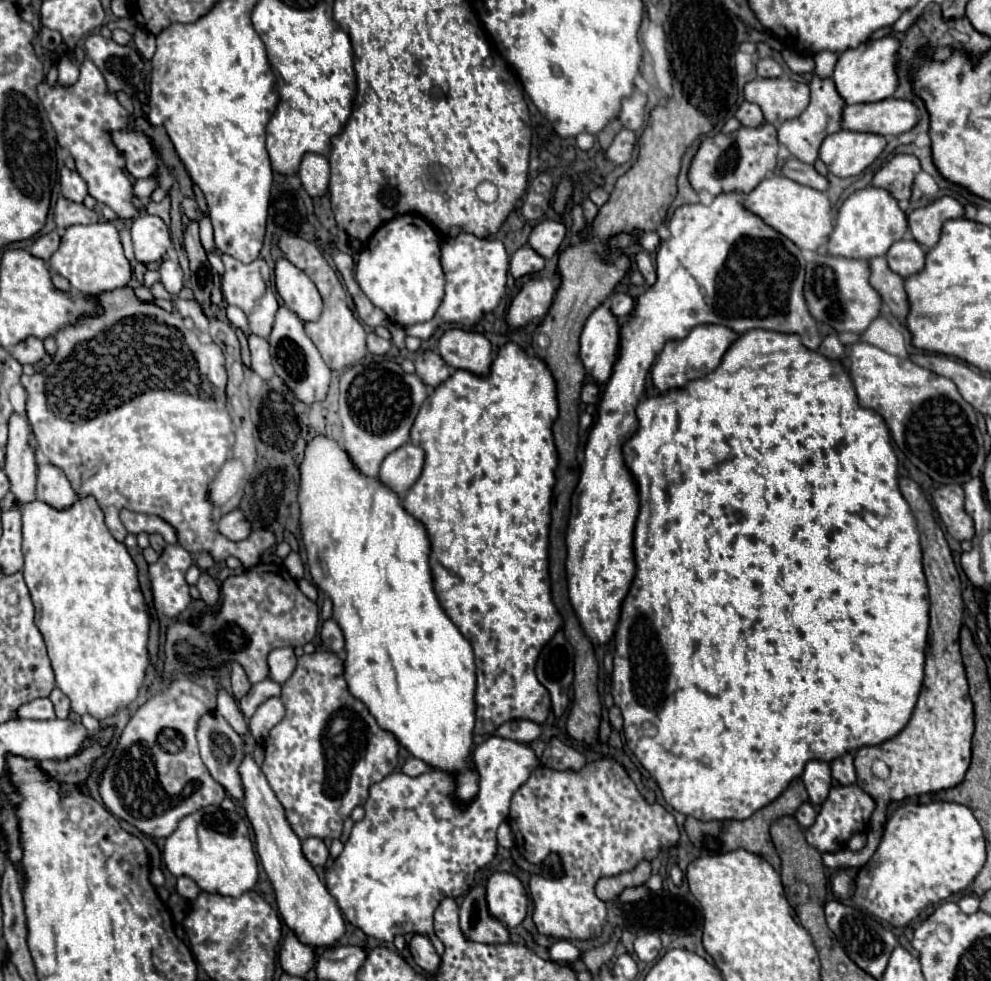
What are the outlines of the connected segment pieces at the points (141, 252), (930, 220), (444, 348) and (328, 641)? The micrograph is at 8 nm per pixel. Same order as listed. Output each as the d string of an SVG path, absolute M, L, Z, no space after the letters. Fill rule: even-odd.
M142 214L132 224L132 242L136 260L150 264L160 260L170 248L170 232L168 226L158 216Z
M944 196L924 208L914 210L908 216L908 226L912 232L912 238L924 248L930 250L936 246L936 242L940 240L940 230L942 224L946 220L952 218L962 218L964 216L964 206L952 198L952 196Z
M460 328L444 332L438 342L438 354L456 370L468 370L476 376L486 376L492 366L492 346L478 332Z
M332 618L322 624L322 628L320 628L320 640L322 640L322 644L324 644L326 648L330 648L330 650L336 652L336 654L340 654L340 652L344 650L342 630L340 630L340 626L338 626Z

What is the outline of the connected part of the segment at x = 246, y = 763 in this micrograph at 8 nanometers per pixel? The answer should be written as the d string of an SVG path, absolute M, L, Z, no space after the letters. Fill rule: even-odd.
M250 754L244 756L244 760L238 766L242 786L244 786L244 808L246 816L254 828L256 836L256 852L260 856L260 862L274 886L276 892L276 904L282 920L286 922L288 930L296 934L296 938L306 946L332 946L336 944L344 932L344 916L336 904L336 900L326 890L324 882L318 878L310 862L306 862L302 854L302 844L298 836L290 830L290 824L286 822L286 814L282 810L282 804L278 802L276 794L272 792L266 776L262 774L260 766L254 762Z

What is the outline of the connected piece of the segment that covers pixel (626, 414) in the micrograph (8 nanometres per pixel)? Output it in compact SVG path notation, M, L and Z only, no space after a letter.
M726 192L714 198L712 204L692 204L676 208L670 218L670 238L664 240L656 252L656 282L636 300L634 314L620 328L620 350L612 368L612 376L604 388L598 420L590 430L584 462L580 466L580 480L572 494L570 522L566 532L566 574L568 574L568 596L580 618L580 624L588 638L596 644L608 642L616 630L622 598L628 594L634 578L634 552L632 534L638 516L638 486L626 468L622 446L638 428L636 406L644 394L646 374L670 340L682 340L694 326L700 324L722 324L742 334L752 328L764 328L774 332L794 332L802 336L802 344L810 350L820 346L816 334L816 320L808 312L804 298L804 276L806 260L800 248L768 226L760 216L752 214L744 206L744 192Z

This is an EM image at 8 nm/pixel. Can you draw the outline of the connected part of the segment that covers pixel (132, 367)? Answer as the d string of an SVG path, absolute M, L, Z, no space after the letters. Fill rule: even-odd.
M130 286L118 288L114 292L106 292L106 294L98 296L98 300L104 306L104 314L98 316L98 318L84 318L76 326L68 326L68 328L60 330L56 334L58 352L56 352L56 356L52 360L52 366L44 368L44 372L36 372L34 376L22 376L22 386L26 386L26 390L28 390L28 420L32 424L34 434L36 434L38 448L42 450L42 454L54 466L58 466L66 474L66 478L70 480L72 488L76 490L76 494L80 498L86 498L86 496L94 496L96 498L96 502L100 504L100 508L104 512L106 526L108 526L108 530L112 532L112 536L118 542L124 542L124 538L127 535L127 530L123 523L120 522L120 518L118 518L118 512L120 512L120 508L128 508L132 512L160 516L162 520L166 520L168 524L172 524L174 530L178 532L178 544L184 550L188 550L190 554L208 552L216 562L226 560L228 556L236 556L244 564L244 568L256 566L258 560L260 560L260 552L266 550L266 548L270 548L270 546L274 546L274 542L276 542L274 540L274 534L270 534L270 530L258 530L258 532L254 532L254 536L246 538L242 542L230 542L228 538L222 538L222 534L214 534L212 532L212 526L214 526L214 522L212 522L212 504L208 500L206 486L216 476L216 472L220 470L220 466L228 458L228 450L230 450L230 442L228 440L230 440L230 432L232 432L232 418L228 414L228 402L226 402L226 392L224 392L224 388L226 388L226 368L224 368L224 354L222 354L222 350L216 344L208 344L208 366L200 366L200 362L198 362L196 356L198 356L198 352L202 348L202 342L198 340L196 332L190 330L190 328L186 328L184 322L182 322L182 318L178 314L166 312L166 310L154 306L154 304L140 302L134 296L134 292L132 292ZM134 378L140 378L136 392L132 392ZM90 468L96 468L96 472L92 476L88 476L88 478L82 480L82 474L90 472Z

